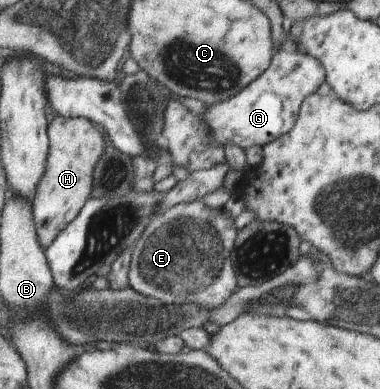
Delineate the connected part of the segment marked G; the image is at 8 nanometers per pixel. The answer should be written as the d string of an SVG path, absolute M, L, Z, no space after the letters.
M293 43L288 44L277 51L270 69L250 86L234 98L211 104L204 110L203 118L211 128L209 140L223 149L226 144L235 144L243 150L271 145L274 138L281 138L295 128L307 98L316 94L323 82L326 82L323 64L317 58L295 50Z

